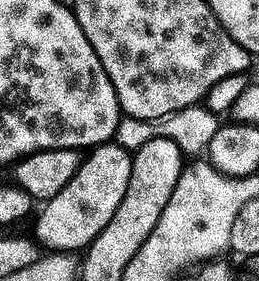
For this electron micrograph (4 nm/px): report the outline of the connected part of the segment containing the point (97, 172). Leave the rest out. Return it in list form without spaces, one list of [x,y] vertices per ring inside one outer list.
[[[116,144],[96,147],[82,161],[71,184],[67,184],[59,196],[44,203],[42,210],[45,211],[37,218],[37,242],[51,252],[81,252],[92,246],[109,227],[115,212],[119,212],[119,204],[123,204],[127,196],[132,171],[130,151]]]

